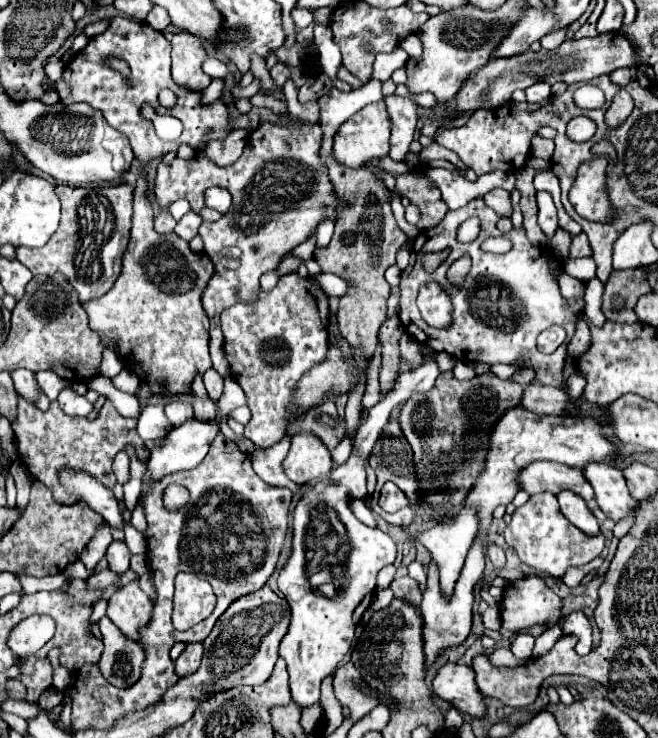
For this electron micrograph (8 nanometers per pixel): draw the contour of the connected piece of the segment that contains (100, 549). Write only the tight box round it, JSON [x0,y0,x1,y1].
[80,524,112,570]

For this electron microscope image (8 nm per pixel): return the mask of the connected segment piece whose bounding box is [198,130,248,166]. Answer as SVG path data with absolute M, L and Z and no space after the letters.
M234 130L228 140L212 140L212 144L208 144L198 156L208 158L218 166L230 166L236 158L240 158L246 146L246 136L246 130Z

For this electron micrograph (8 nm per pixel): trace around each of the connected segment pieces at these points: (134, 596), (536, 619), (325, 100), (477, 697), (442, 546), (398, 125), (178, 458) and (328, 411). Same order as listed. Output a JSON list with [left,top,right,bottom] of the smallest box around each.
[[106,580,152,642],[500,574,562,634],[318,80,382,164],[432,664,486,718],[416,508,478,592],[384,96,418,160],[144,418,218,482],[288,402,344,450]]

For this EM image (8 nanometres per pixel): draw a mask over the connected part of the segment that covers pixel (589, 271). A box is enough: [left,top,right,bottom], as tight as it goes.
[563,257,596,281]

